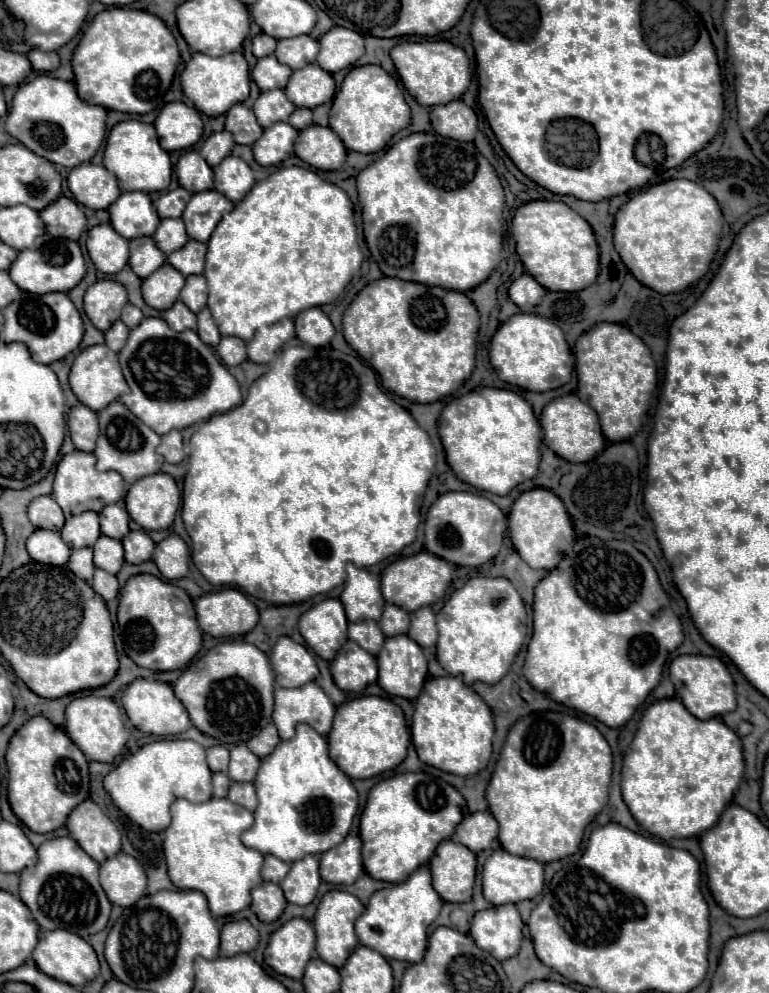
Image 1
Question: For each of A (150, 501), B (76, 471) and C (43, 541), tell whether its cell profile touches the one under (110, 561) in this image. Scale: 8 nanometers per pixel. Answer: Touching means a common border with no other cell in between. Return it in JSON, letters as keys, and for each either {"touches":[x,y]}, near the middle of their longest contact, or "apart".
{"A":"apart","B":"apart","C":"apart"}

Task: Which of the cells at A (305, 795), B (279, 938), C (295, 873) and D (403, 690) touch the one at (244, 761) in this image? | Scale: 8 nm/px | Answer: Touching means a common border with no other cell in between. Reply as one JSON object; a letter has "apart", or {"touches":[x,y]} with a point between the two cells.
{"A":{"touches":[257,770]},"B":"apart","C":"apart","D":"apart"}

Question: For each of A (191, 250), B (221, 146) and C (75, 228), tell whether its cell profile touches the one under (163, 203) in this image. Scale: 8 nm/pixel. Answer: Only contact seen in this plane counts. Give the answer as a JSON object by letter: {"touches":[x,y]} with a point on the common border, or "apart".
{"A":"apart","B":"apart","C":"apart"}

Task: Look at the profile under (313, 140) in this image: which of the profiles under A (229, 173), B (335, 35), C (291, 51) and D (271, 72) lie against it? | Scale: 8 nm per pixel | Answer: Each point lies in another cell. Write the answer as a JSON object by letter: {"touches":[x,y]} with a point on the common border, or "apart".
{"A":"apart","B":"apart","C":"apart","D":"apart"}

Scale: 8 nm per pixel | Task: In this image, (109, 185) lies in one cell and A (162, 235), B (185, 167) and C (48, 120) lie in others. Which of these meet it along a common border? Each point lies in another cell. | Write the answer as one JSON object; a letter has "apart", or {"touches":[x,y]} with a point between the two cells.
{"A":"apart","B":"apart","C":{"touches":[79,165]}}

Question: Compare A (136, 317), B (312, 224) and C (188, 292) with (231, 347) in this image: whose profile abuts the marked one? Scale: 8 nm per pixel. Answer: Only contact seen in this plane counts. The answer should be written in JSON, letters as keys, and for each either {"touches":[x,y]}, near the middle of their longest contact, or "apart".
{"A":"apart","B":{"touches":[235,336]},"C":"apart"}

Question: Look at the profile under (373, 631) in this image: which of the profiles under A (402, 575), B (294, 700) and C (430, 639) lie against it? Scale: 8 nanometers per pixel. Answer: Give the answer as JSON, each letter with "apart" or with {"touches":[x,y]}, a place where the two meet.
{"A":"apart","B":"apart","C":"apart"}

